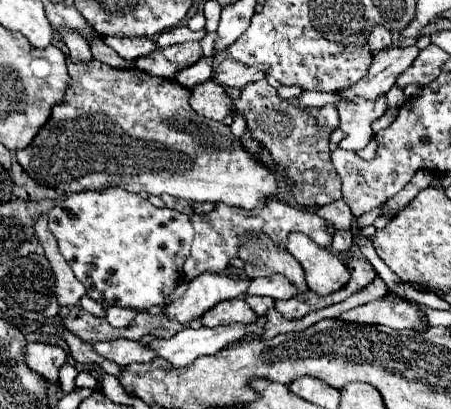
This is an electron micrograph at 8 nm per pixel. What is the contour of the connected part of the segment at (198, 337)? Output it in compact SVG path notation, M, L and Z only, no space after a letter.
M259 317L253 325L225 325L225 327L199 327L199 329L183 329L171 339L153 339L149 349L165 361L169 361L175 369L191 365L201 355L215 355L229 341L237 341L251 333L261 333L265 325L265 317Z

